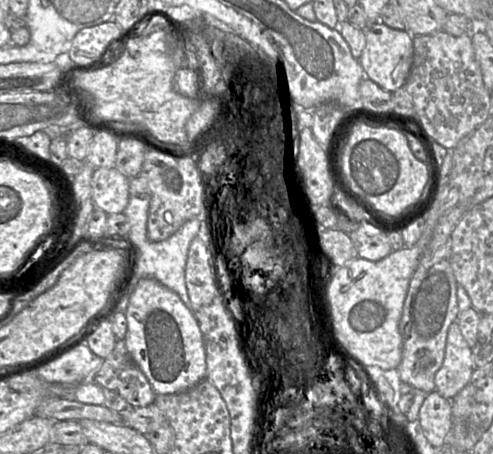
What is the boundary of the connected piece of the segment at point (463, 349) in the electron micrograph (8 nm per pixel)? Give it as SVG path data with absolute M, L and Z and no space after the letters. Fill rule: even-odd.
M455 320L448 329L443 363L434 377L435 390L452 399L468 384L475 368L472 348Z

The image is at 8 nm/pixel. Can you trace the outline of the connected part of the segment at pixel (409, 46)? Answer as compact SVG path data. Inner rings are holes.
M380 21L368 24L365 35L366 45L359 59L364 75L387 92L401 89L413 64L413 36L406 30L390 28Z

